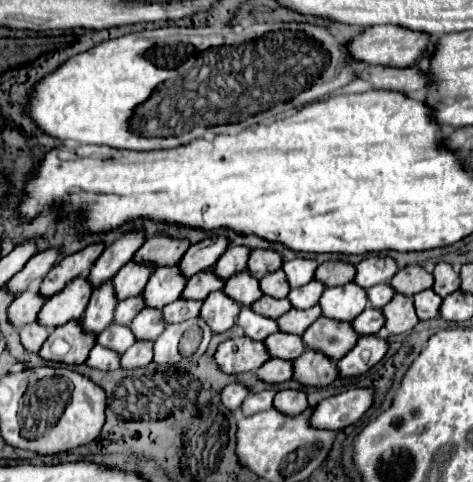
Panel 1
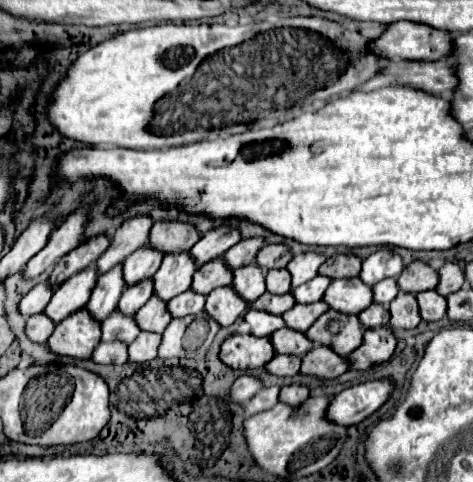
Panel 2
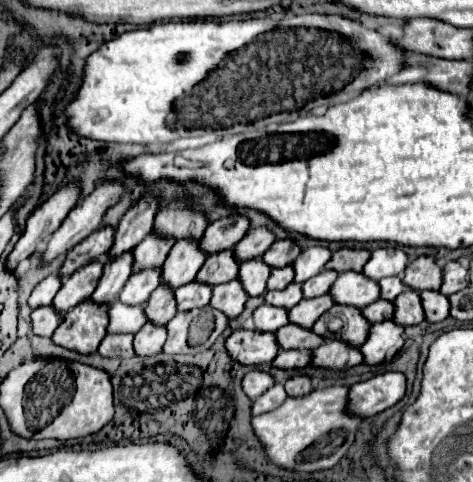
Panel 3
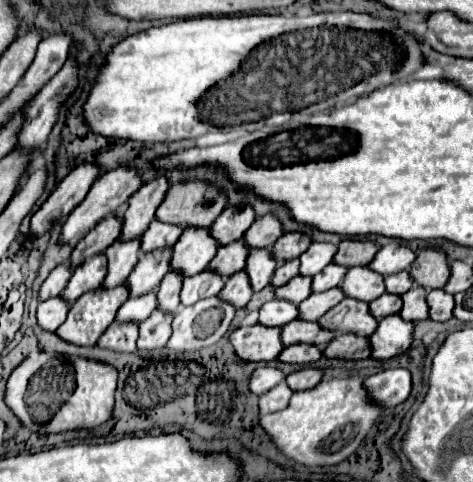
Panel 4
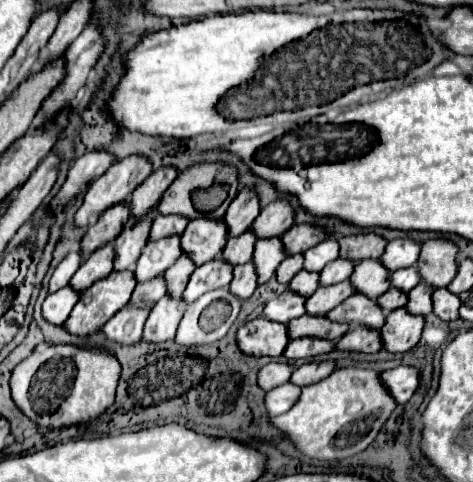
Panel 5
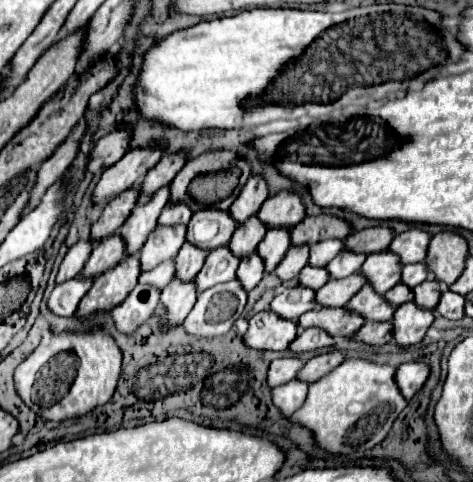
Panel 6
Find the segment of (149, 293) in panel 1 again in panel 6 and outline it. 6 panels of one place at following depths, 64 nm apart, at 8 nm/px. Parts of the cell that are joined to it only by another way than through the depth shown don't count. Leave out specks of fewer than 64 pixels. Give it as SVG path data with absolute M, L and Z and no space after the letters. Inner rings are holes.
M208 206L192 214L192 220L188 222L186 240L192 244L200 244L200 248L212 250L220 244L228 244L234 230L236 222L232 220L230 212Z

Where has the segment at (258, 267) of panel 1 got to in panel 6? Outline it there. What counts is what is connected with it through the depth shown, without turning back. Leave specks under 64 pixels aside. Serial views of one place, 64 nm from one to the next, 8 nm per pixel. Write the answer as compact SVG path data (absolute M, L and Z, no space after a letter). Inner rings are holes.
M318 214L318 216L306 216L300 224L292 228L292 244L314 244L326 238L338 238L344 240L354 232L354 226L350 222L344 222L342 218L334 214Z

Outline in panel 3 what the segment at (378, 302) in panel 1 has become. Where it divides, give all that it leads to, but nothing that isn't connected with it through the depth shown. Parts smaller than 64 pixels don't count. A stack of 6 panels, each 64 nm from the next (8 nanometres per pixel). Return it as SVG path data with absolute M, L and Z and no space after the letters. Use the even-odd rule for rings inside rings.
M390 276L390 278L384 278L378 282L380 288L382 288L382 298L386 300L394 300L398 294L402 294L406 290L406 284L402 282L400 276Z

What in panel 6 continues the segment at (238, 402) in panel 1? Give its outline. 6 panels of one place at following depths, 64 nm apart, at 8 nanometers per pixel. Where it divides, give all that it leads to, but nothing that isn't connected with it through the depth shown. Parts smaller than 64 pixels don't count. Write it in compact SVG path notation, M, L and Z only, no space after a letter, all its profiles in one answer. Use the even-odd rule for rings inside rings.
M286 356L286 358L274 360L268 370L268 384L274 388L274 386L282 386L282 384L290 382L292 378L296 378L296 374L300 372L300 368L304 364L306 362L298 356Z

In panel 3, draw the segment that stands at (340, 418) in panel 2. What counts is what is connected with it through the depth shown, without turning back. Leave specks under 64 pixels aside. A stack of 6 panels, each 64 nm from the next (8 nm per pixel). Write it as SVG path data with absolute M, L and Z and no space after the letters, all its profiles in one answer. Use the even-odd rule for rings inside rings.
M384 372L350 388L350 412L356 416L374 416L406 394L406 376L402 372Z

